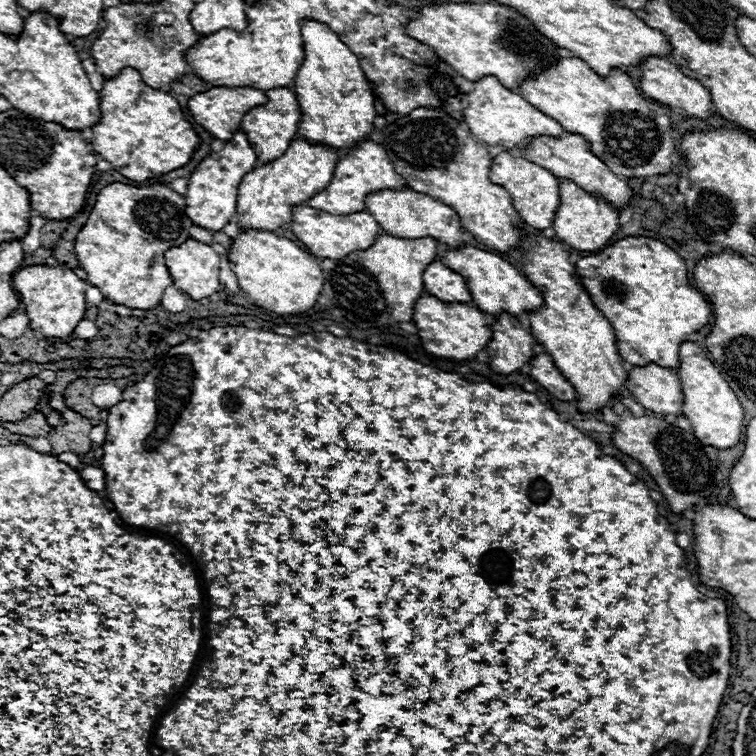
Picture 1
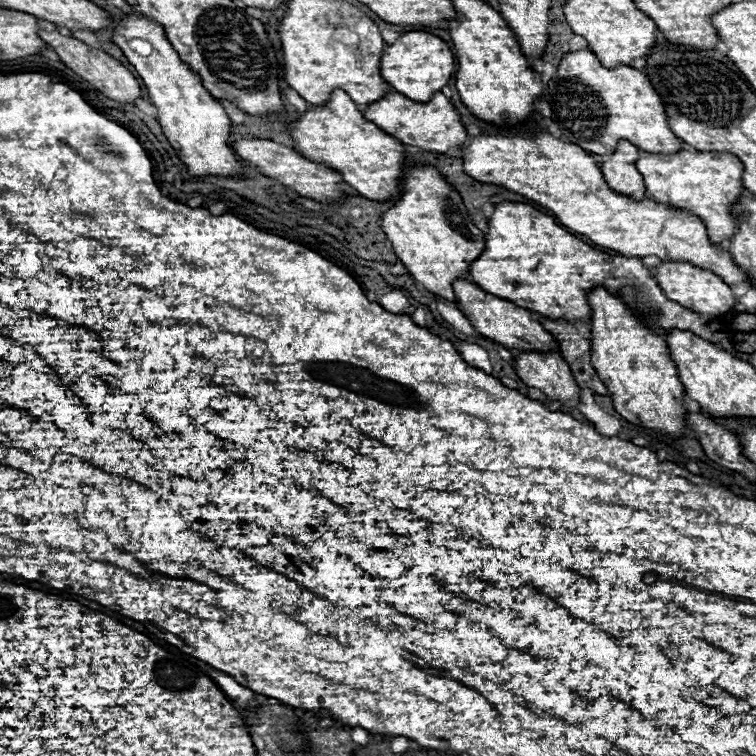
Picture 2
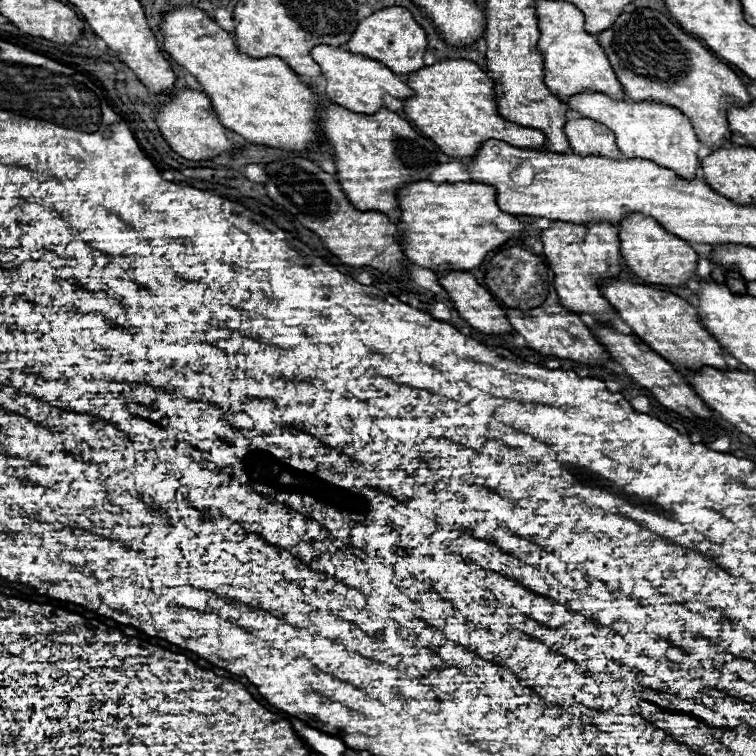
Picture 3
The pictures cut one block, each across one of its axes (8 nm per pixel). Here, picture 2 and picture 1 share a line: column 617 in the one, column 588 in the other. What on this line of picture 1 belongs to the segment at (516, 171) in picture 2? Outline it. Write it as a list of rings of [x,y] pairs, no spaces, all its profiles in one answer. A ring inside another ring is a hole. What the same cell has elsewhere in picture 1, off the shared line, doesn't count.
[[[564,178],[560,180],[560,206],[556,210],[552,228],[556,232],[556,238],[570,244],[574,250],[584,250],[584,252],[602,250],[608,244],[608,240],[616,234],[616,230],[620,228],[618,216],[620,216],[618,210],[604,198],[582,190],[570,180],[564,180]]]

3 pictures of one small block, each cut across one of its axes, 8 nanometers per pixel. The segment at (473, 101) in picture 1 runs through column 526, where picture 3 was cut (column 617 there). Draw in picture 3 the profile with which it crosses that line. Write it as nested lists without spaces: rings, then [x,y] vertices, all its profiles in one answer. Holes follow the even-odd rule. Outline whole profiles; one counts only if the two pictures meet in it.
[[[582,92],[568,100],[568,106],[578,110],[584,118],[596,120],[608,126],[616,134],[616,144],[626,158],[646,158],[664,168],[674,170],[680,178],[692,180],[698,176],[700,158],[698,146],[700,140],[686,116],[672,106],[656,102],[632,102],[632,100],[612,100],[598,92]]]

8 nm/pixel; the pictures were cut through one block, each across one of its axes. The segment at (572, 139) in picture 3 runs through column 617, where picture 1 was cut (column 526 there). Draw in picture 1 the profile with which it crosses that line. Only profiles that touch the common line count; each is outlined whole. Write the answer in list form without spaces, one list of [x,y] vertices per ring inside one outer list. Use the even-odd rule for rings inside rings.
[[[564,134],[560,138],[552,138],[552,136],[536,136],[530,140],[530,144],[526,148],[516,148],[526,160],[534,160],[536,164],[542,164],[542,168],[550,168],[550,172],[554,172],[554,176],[558,178],[568,178],[572,182],[576,182],[578,186],[582,186],[586,192],[592,194],[600,194],[604,200],[608,200],[614,206],[622,206],[628,202],[628,198],[632,196],[632,190],[628,188],[628,184],[624,180],[620,180],[614,172],[610,172],[606,168],[606,164],[602,160],[598,160],[590,150],[588,144],[582,136],[578,134]]]

